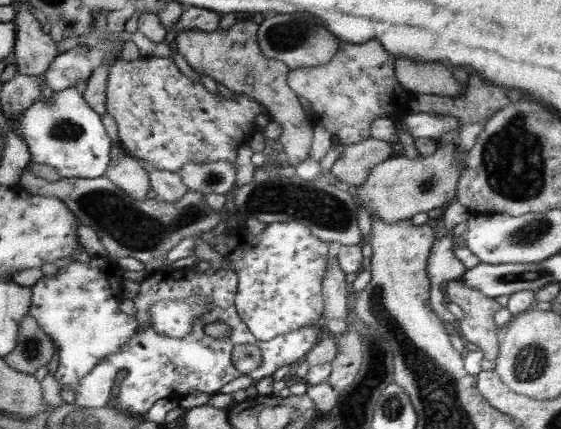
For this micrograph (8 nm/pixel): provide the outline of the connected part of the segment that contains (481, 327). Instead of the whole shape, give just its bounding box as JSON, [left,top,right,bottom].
[444,279,502,361]

